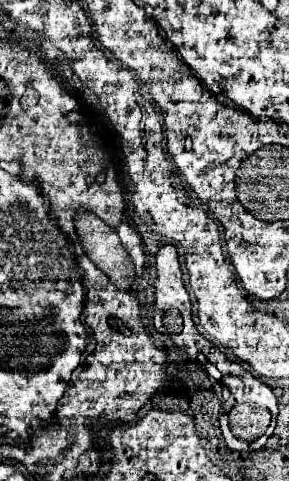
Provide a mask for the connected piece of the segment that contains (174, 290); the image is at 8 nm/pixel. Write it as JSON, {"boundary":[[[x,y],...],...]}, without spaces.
{"boundary":[[[166,244],[158,250],[156,270],[158,270],[158,278],[154,284],[155,311],[164,312],[168,308],[174,308],[178,314],[182,314],[188,320],[192,317],[190,296],[184,288],[178,254],[172,244]]]}

